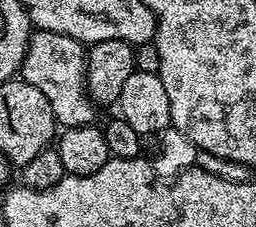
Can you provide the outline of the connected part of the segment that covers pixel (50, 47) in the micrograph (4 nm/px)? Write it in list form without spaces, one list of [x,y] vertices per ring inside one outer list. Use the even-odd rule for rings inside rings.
[[[37,29],[29,38],[29,46],[21,64],[20,80],[31,83],[31,87],[43,91],[47,95],[47,103],[51,103],[53,117],[58,126],[70,129],[80,125],[94,124],[98,119],[98,106],[89,99],[89,91],[85,88],[86,46],[80,41],[71,39],[71,35],[59,35],[55,31]]]

